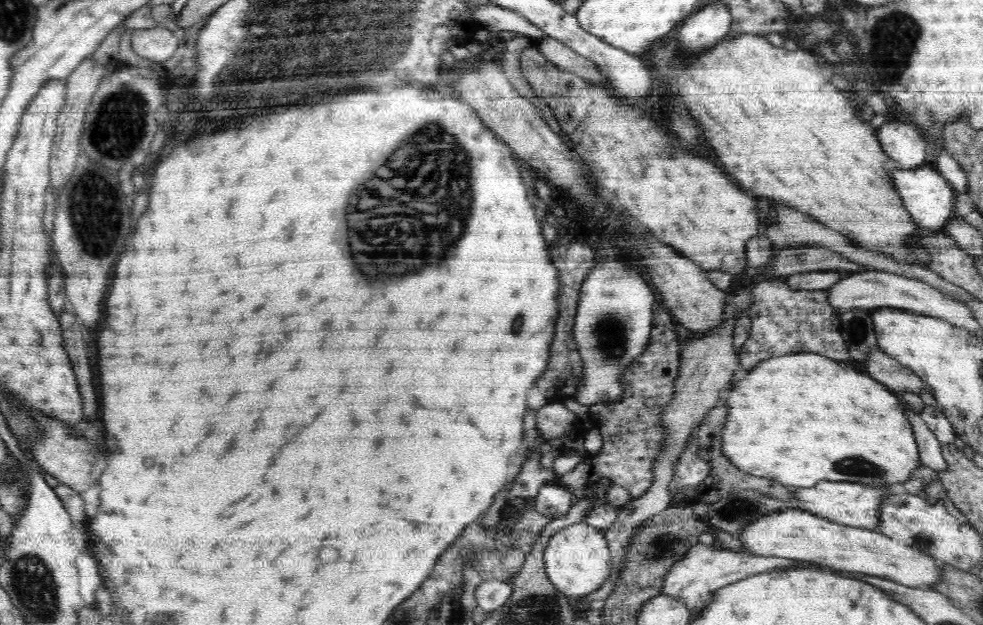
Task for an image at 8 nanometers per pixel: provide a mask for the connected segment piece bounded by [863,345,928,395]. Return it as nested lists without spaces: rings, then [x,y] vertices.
[[[878,345],[868,352],[863,366],[874,380],[882,382],[896,394],[912,392],[912,394],[919,395],[920,392],[928,390],[927,385],[914,371],[882,352]]]

